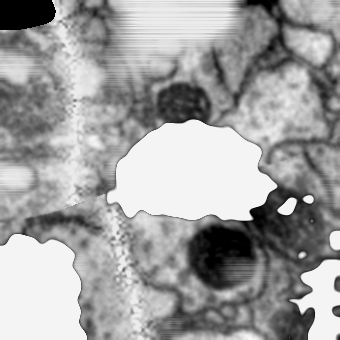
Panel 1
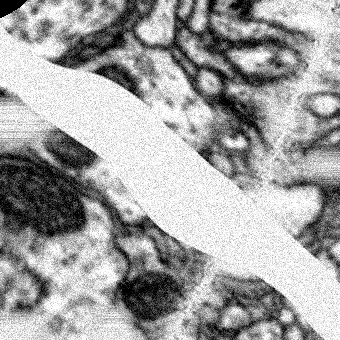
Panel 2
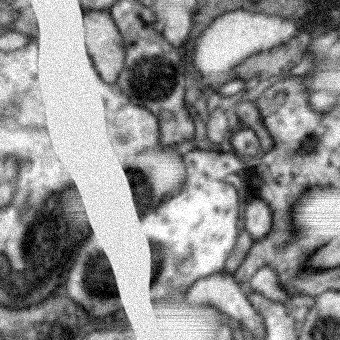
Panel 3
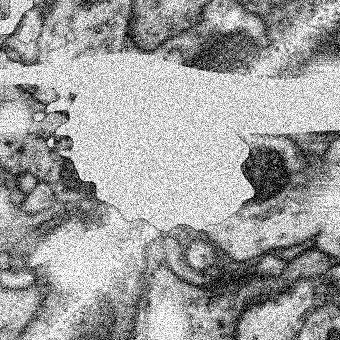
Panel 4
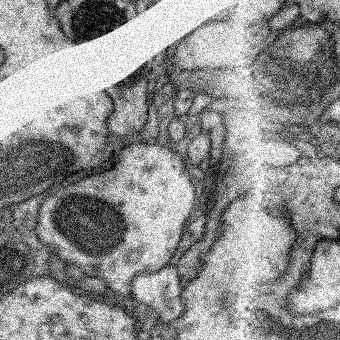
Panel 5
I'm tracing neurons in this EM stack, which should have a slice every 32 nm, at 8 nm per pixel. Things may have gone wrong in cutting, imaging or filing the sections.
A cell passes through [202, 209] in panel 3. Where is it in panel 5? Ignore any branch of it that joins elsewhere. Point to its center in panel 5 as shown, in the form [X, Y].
[129, 220]

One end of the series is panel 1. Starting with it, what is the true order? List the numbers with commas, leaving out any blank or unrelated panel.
1, 5, 4, 2, 3

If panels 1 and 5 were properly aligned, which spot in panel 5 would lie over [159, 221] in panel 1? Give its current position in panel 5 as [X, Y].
[163, 206]

